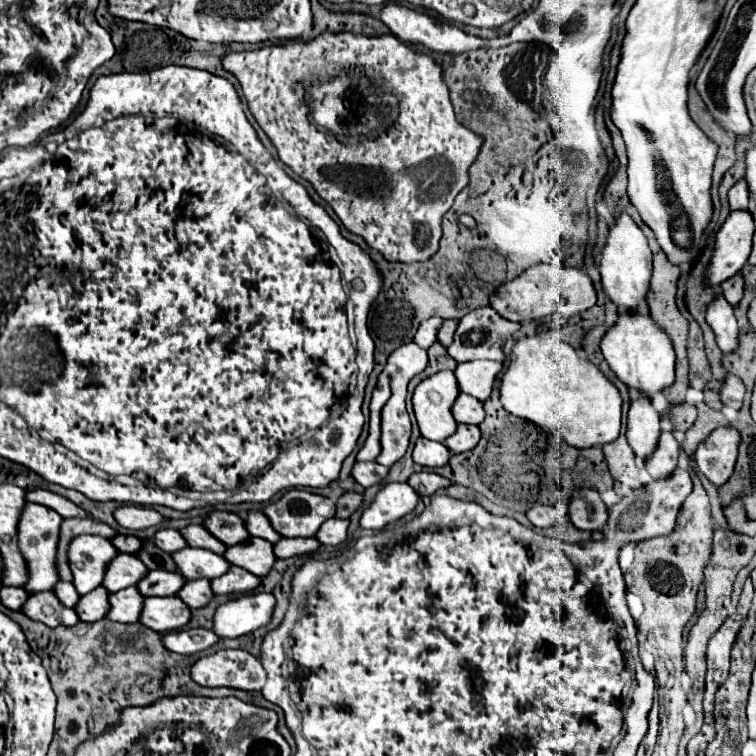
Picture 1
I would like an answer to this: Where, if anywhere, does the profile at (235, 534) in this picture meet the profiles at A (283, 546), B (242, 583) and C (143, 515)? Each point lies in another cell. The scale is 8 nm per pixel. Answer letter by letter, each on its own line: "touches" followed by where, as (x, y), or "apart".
A: apart
B: apart
C: apart

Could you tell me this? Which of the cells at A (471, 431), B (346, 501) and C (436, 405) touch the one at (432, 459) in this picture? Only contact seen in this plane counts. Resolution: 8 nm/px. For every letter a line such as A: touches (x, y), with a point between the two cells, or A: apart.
A: touches (447, 447)
B: apart
C: touches (431, 440)

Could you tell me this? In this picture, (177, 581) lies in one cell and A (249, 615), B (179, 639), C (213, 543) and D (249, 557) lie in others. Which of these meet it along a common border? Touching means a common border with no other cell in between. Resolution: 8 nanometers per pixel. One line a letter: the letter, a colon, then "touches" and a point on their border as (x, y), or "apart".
A: apart
B: apart
C: apart
D: apart

